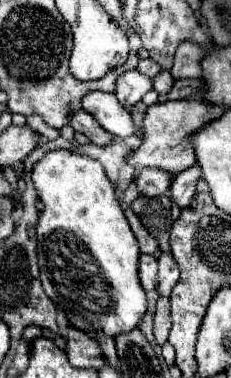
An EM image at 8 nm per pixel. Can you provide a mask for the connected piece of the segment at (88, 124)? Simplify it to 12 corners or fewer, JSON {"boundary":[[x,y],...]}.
{"boundary":[[84,110],[70,118],[70,126],[96,146],[108,146],[110,136]]}

